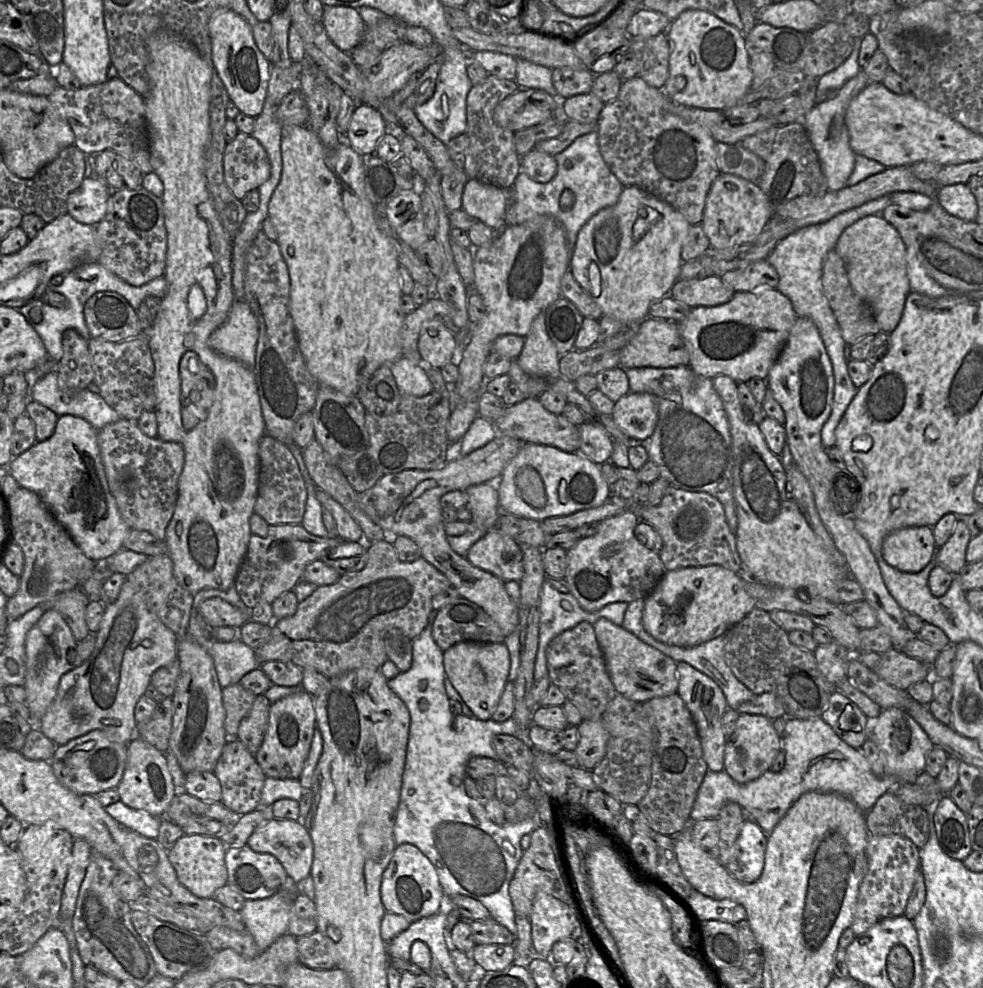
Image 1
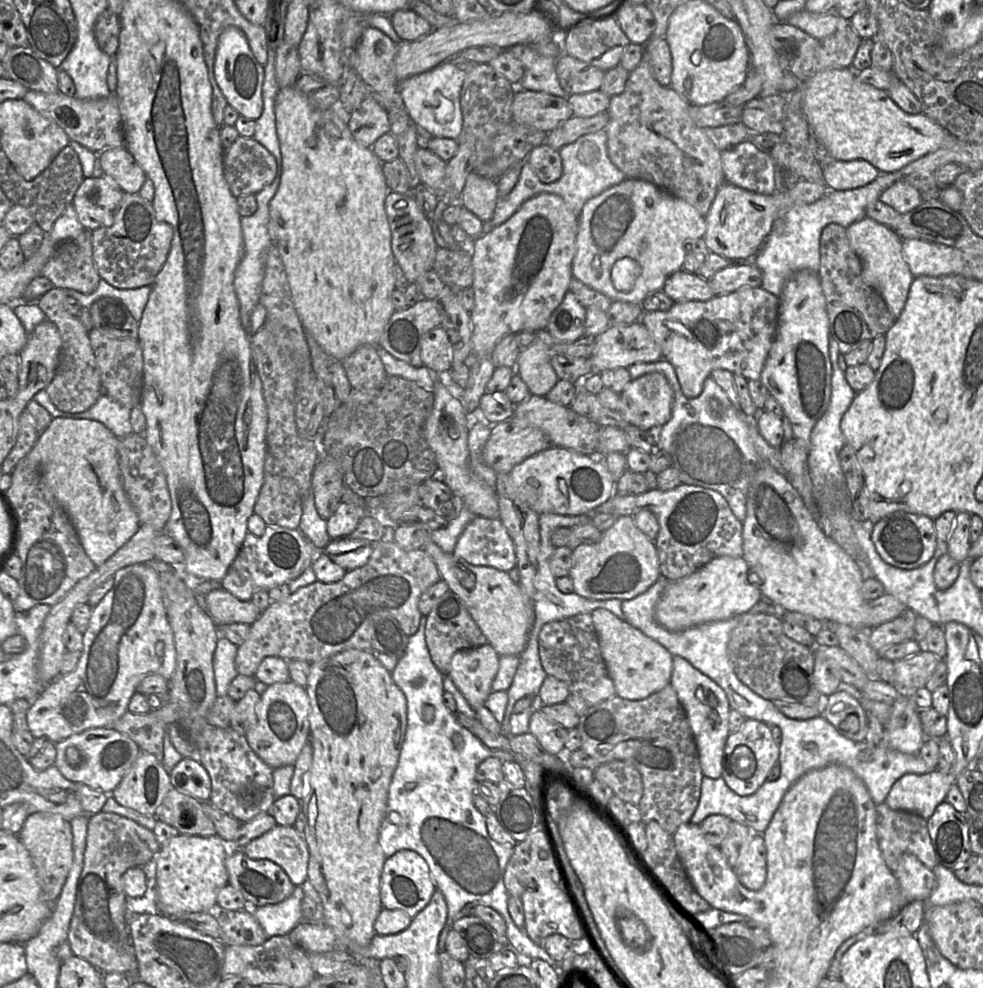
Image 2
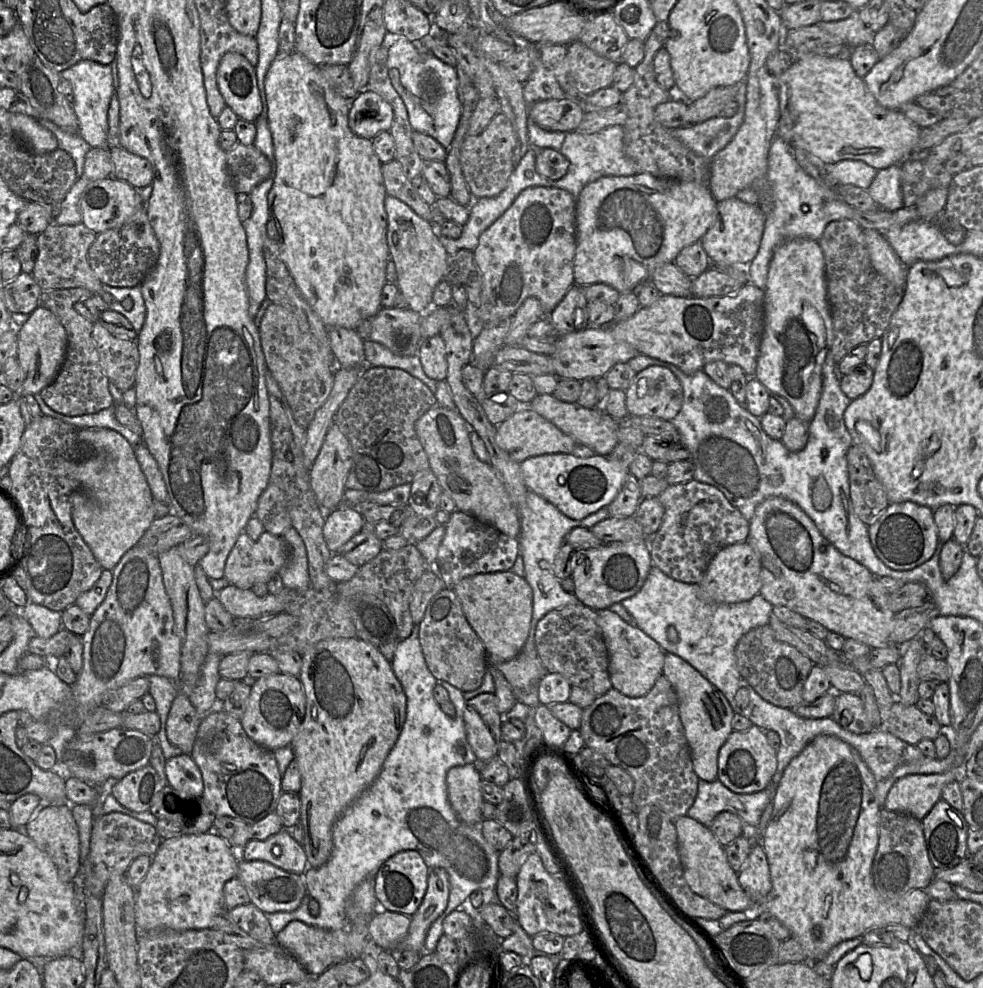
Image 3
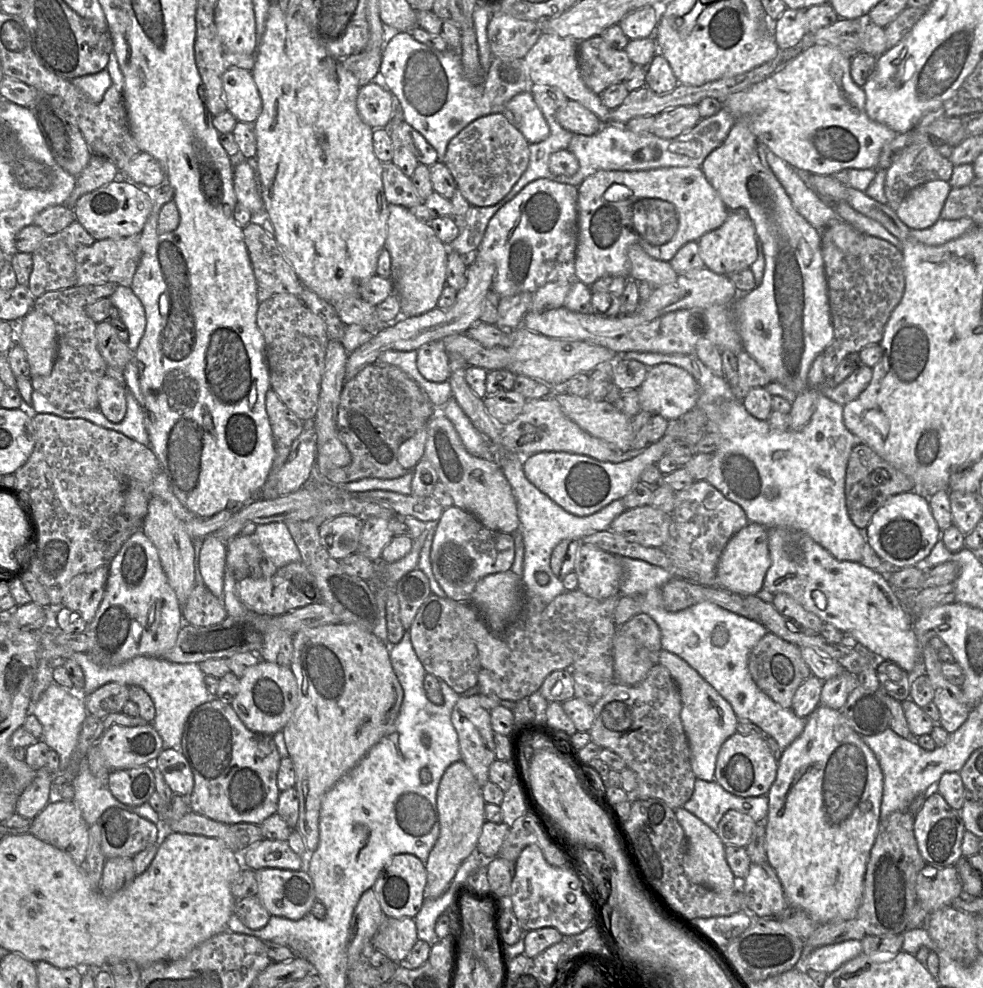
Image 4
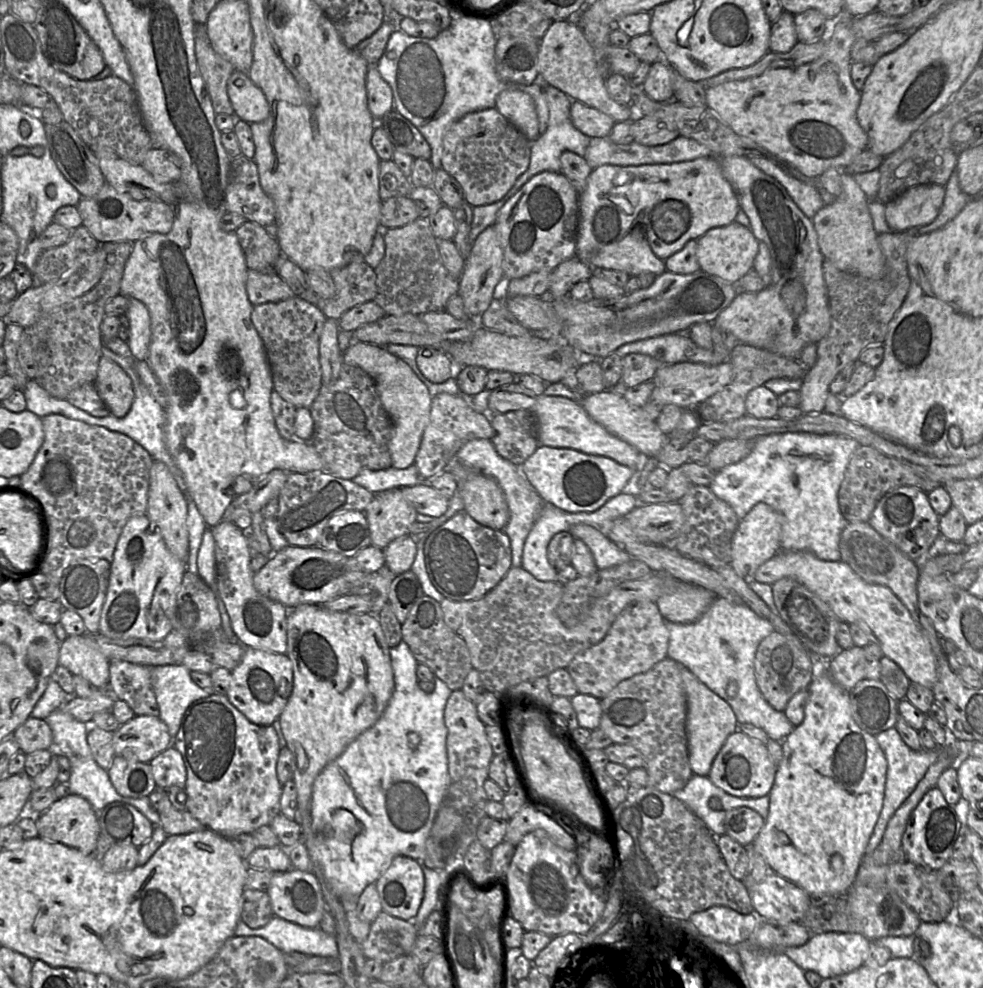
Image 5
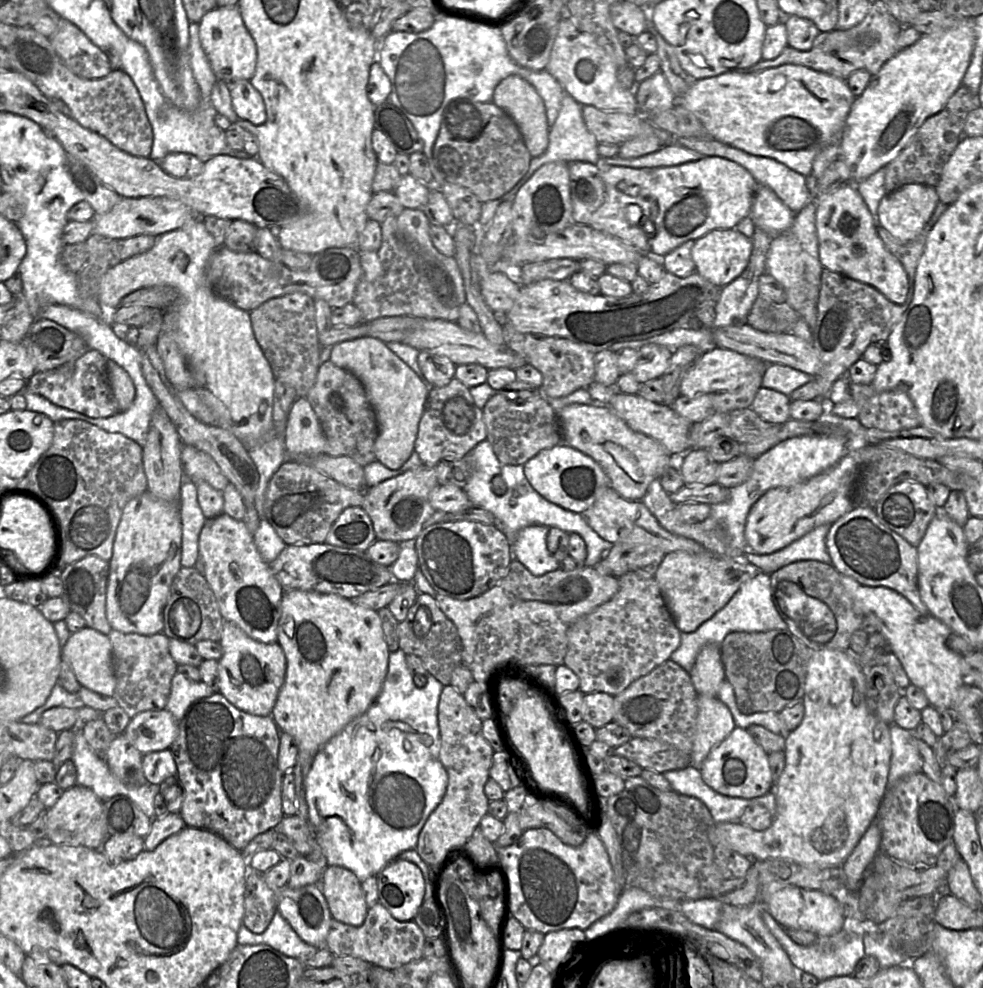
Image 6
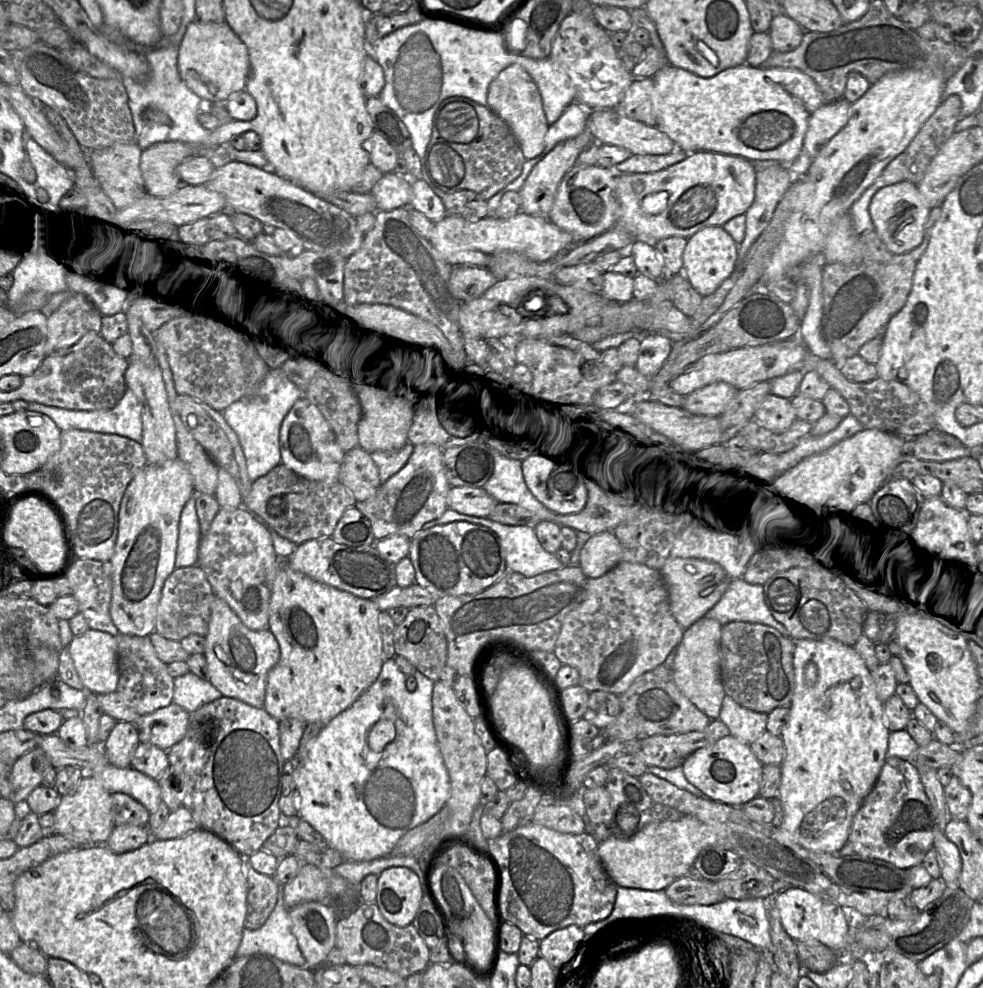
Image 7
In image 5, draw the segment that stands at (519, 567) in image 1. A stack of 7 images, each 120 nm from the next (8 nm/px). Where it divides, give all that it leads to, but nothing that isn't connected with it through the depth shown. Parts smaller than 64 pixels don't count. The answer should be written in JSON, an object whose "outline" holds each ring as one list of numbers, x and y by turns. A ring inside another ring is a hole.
{"outline":[[464,511,430,532,424,545,431,583,445,598,456,602,479,599,492,590,512,567,511,557,510,540,504,531,485,527]]}

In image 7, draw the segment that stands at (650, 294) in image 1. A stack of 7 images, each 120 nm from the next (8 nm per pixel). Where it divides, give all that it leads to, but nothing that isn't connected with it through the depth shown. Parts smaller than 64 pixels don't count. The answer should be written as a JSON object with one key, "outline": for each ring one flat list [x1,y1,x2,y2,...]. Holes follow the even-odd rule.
{"outline":[[697,151,665,169,649,173,616,174,615,194,618,202,617,220,613,227,628,232,634,240,653,247,661,239,680,236,688,239,709,226,722,226,731,218,745,214,756,191,756,167,750,160,724,153]]}

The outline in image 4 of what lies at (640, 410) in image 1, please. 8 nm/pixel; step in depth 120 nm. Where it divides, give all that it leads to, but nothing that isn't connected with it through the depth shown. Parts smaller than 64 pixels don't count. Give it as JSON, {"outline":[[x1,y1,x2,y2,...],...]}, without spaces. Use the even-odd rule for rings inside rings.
{"outline":[[668,363,648,369,639,386,640,409,675,420,696,407,700,388,686,370]]}

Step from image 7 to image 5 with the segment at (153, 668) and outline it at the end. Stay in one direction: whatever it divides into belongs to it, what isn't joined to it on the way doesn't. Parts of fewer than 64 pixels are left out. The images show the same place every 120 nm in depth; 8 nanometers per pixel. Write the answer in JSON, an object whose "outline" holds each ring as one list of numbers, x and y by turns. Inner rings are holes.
{"outline":[[110,660,109,685,120,700,128,703,136,716,160,715,152,684,152,667]]}

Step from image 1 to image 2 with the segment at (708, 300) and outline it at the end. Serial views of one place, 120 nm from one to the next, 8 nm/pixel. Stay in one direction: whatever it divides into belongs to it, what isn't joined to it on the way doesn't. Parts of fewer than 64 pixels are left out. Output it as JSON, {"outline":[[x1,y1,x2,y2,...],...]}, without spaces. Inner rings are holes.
{"outline":[[682,269,665,280,662,291,674,302,706,301,715,296,708,280]]}

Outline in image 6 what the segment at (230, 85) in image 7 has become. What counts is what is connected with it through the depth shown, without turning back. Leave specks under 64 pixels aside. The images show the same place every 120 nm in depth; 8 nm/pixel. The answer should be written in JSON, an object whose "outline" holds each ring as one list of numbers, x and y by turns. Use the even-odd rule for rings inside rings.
{"outline":[[236,5,216,6,199,21,199,37,211,69,218,80,230,83,250,80,256,68,256,45]]}

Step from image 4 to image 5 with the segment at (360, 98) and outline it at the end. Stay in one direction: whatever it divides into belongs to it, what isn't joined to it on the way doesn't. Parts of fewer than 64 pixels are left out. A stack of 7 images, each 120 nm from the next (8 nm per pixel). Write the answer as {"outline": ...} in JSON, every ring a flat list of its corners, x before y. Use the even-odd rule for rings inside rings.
{"outline":[[370,66,366,74,368,108,376,122,393,109,390,85,383,79,377,66]]}

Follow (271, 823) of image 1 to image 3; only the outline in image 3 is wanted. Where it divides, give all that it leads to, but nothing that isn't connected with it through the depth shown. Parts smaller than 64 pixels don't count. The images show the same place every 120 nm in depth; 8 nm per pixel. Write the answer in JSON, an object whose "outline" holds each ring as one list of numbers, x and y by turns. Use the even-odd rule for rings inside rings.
{"outline":[[283,829,266,840,250,840,242,850,242,857,245,861,266,861,299,875,307,870,303,846,294,840,288,829]]}

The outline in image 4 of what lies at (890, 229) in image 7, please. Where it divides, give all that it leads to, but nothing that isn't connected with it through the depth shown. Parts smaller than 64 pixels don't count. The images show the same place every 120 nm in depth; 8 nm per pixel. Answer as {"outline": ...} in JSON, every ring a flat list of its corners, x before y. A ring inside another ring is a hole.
{"outline":[[929,181,911,190,895,212,910,229,929,228,940,218,951,188,947,181]]}

